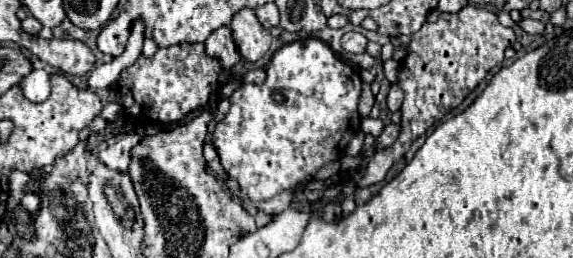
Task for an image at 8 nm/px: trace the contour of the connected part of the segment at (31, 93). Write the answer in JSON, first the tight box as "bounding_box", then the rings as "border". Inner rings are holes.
{"bounding_box":[18,69,50,103],"border":[[[42,69],[30,71],[18,85],[24,93],[24,97],[32,103],[42,103],[50,95],[50,73]]]}

